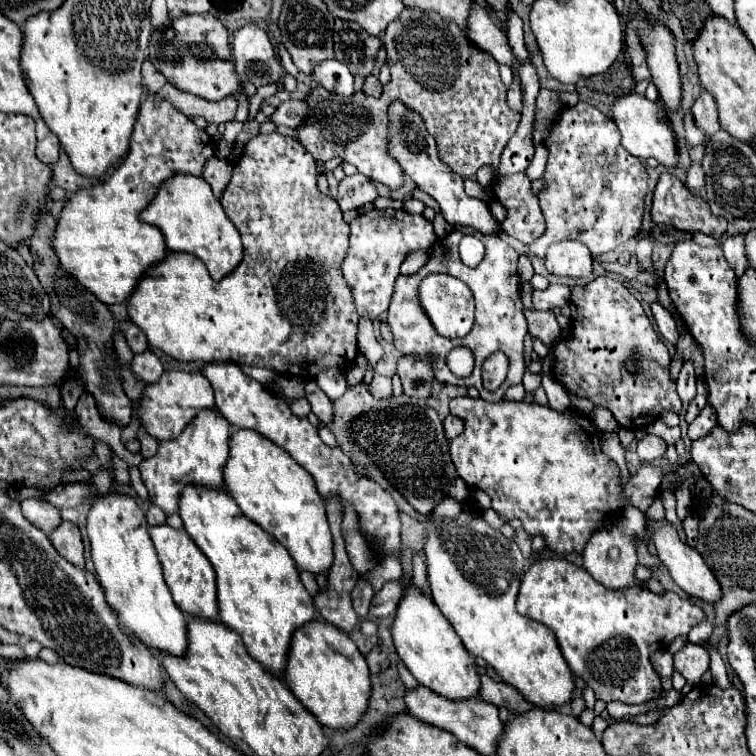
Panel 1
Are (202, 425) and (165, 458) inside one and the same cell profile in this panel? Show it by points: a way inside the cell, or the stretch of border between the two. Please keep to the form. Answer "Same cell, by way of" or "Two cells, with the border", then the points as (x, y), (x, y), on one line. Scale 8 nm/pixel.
Same cell, by way of (185, 466), (176, 470)

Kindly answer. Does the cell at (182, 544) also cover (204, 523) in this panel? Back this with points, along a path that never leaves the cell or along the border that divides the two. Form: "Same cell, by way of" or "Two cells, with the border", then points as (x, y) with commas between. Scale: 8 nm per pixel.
Two cells, with the border (184, 529), (193, 539), (193, 542), (201, 549), (201, 552), (209, 559), (214, 568), (220, 615)

